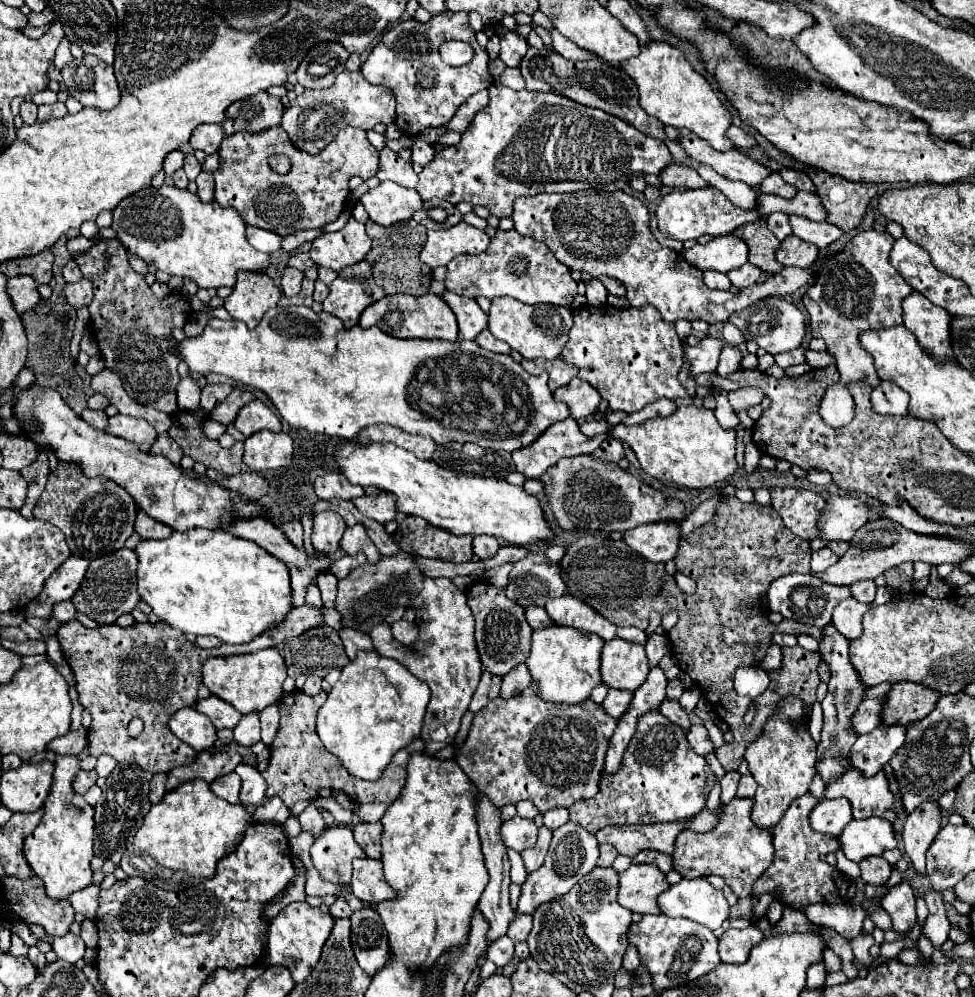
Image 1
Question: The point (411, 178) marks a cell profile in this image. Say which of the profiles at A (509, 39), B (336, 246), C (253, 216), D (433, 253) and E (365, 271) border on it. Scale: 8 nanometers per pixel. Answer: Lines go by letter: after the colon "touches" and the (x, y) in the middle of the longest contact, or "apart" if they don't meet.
A: apart
B: apart
C: touches (378, 163)
D: apart
E: apart

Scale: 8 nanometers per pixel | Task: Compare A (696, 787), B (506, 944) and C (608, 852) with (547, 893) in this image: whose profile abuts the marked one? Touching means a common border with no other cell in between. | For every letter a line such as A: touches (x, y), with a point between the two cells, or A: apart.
A: touches (581, 827)
B: apart
C: touches (598, 854)

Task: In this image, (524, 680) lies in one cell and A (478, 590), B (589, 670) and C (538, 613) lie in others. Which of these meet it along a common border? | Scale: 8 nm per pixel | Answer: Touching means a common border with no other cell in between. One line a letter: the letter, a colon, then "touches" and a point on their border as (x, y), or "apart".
A: touches (513, 667)
B: touches (529, 671)
C: apart

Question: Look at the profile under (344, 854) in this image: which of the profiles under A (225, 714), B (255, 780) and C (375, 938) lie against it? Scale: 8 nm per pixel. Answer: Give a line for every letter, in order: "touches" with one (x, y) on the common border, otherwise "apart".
A: apart
B: apart
C: apart

